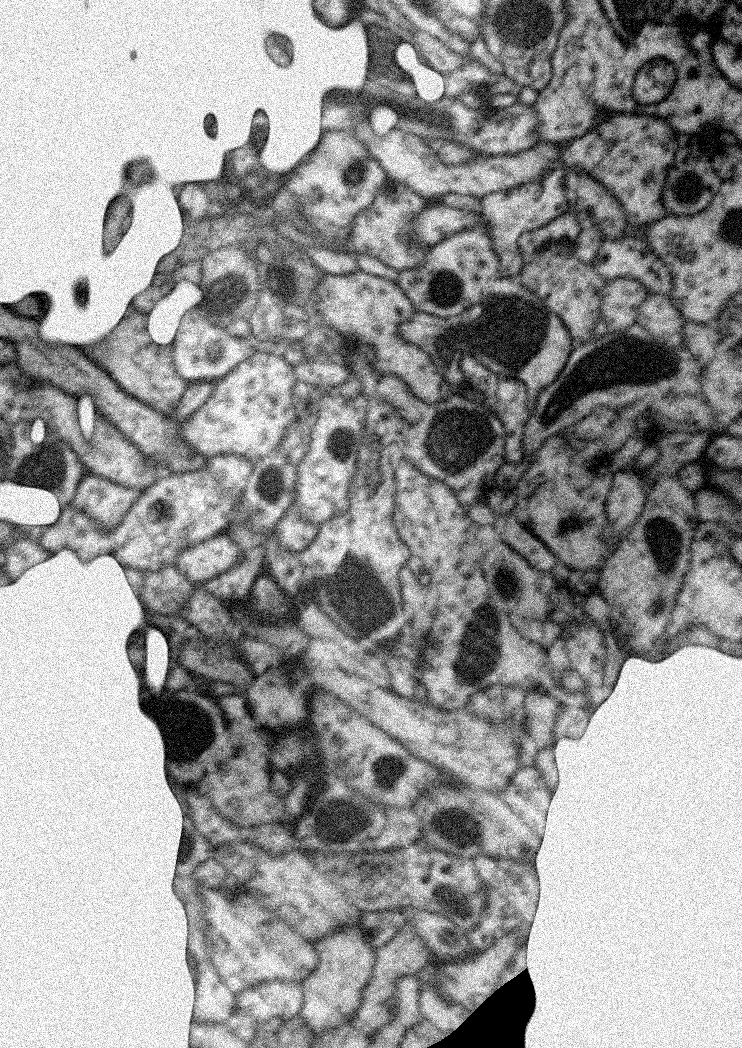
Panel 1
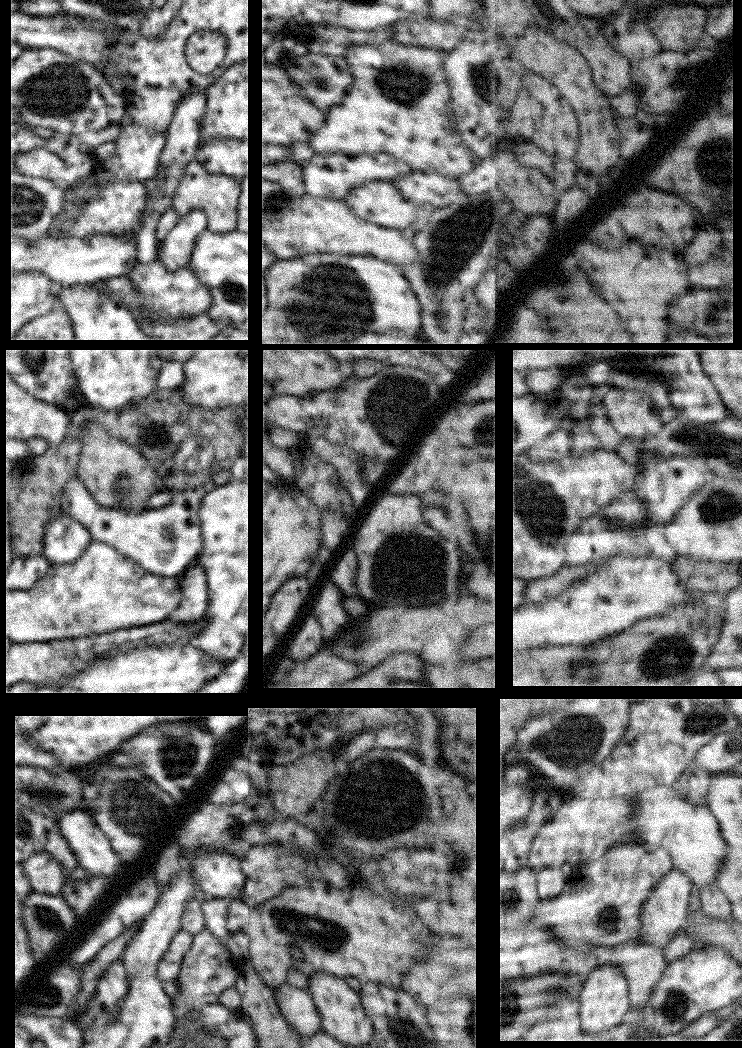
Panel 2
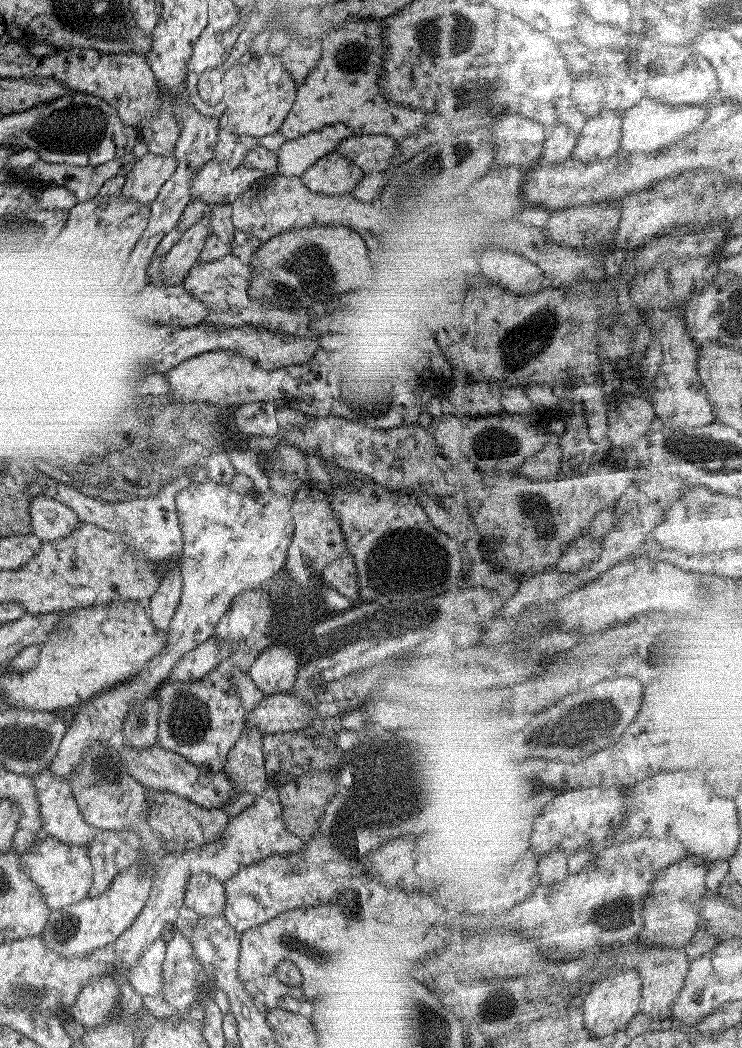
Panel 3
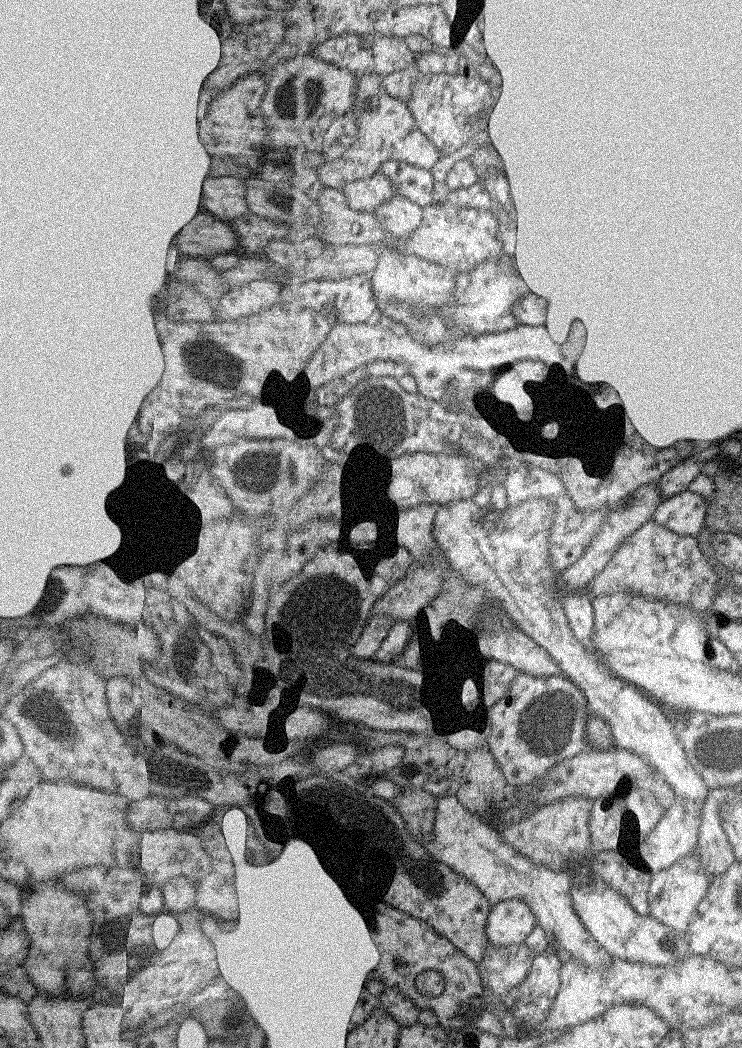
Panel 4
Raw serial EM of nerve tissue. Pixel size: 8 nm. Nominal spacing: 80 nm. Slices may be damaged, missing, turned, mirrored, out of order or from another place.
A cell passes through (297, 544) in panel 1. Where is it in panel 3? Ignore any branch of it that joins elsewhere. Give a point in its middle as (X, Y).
(340, 573)

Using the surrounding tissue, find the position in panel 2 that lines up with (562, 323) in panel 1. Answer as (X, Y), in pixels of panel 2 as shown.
(355, 257)

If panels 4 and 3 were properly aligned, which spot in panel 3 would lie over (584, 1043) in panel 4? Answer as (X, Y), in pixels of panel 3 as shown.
(148, 1022)

